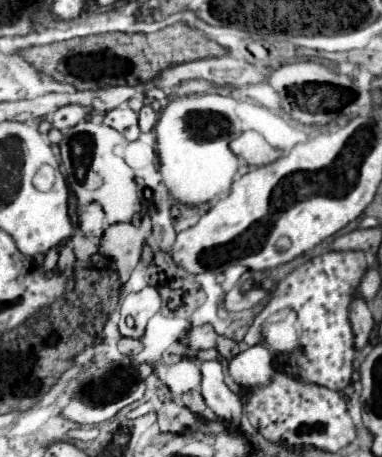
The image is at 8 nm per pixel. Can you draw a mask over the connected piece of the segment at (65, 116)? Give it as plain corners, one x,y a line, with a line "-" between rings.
69,104
69,106
59,108
53,114
51,126
57,128
57,130
63,130
63,128
71,128
71,126
79,124
83,118
87,118
87,110
83,106
79,106
79,104

